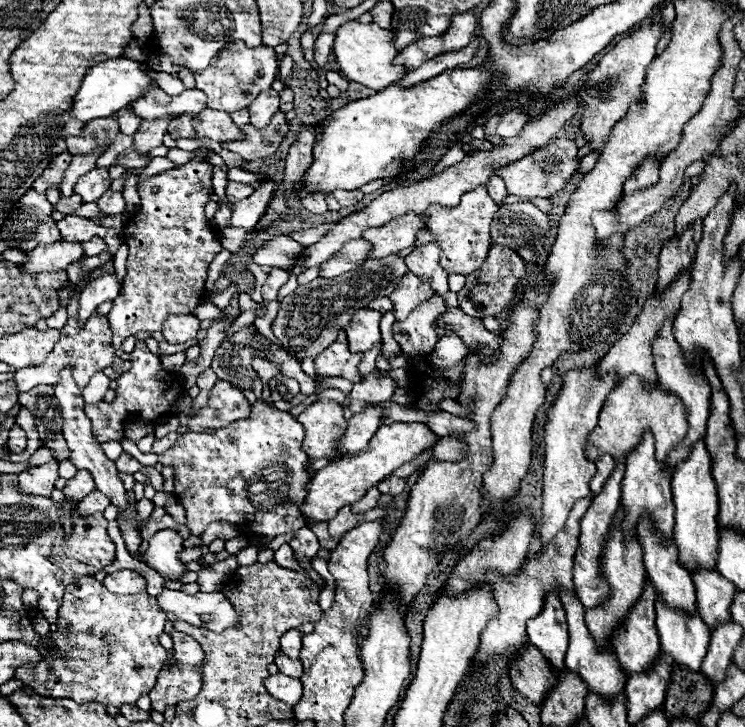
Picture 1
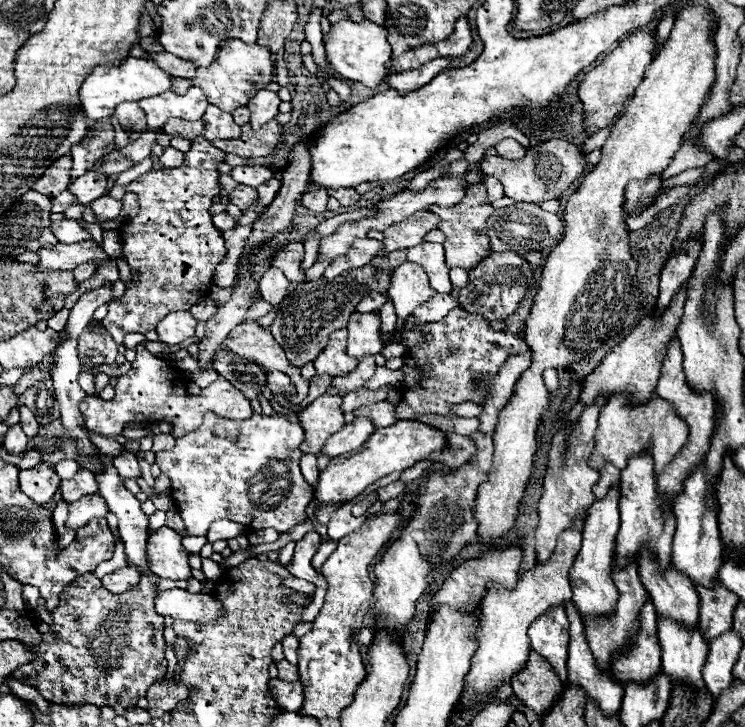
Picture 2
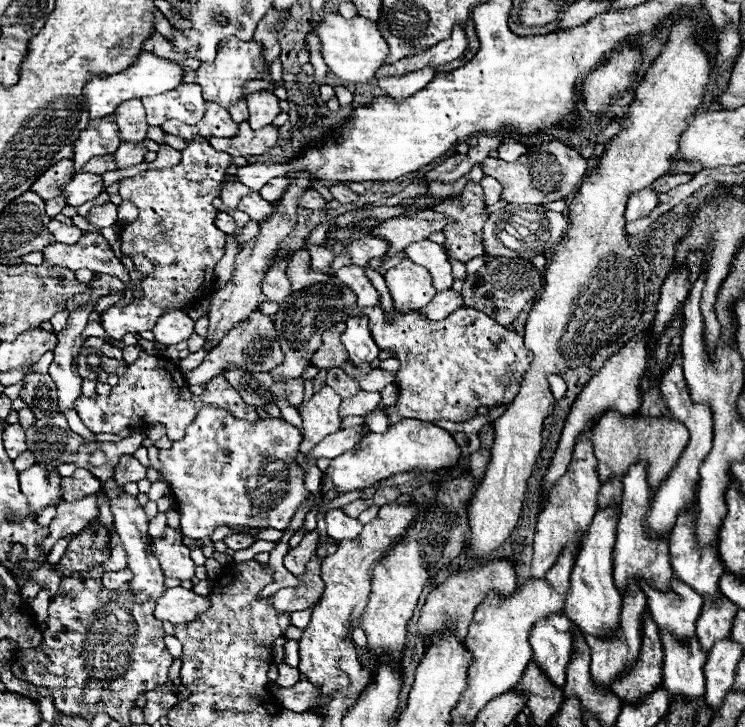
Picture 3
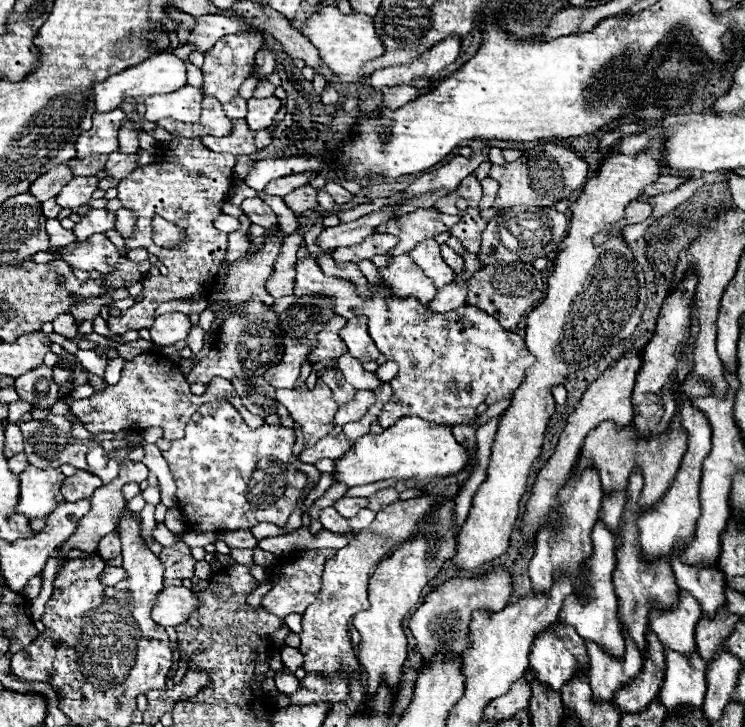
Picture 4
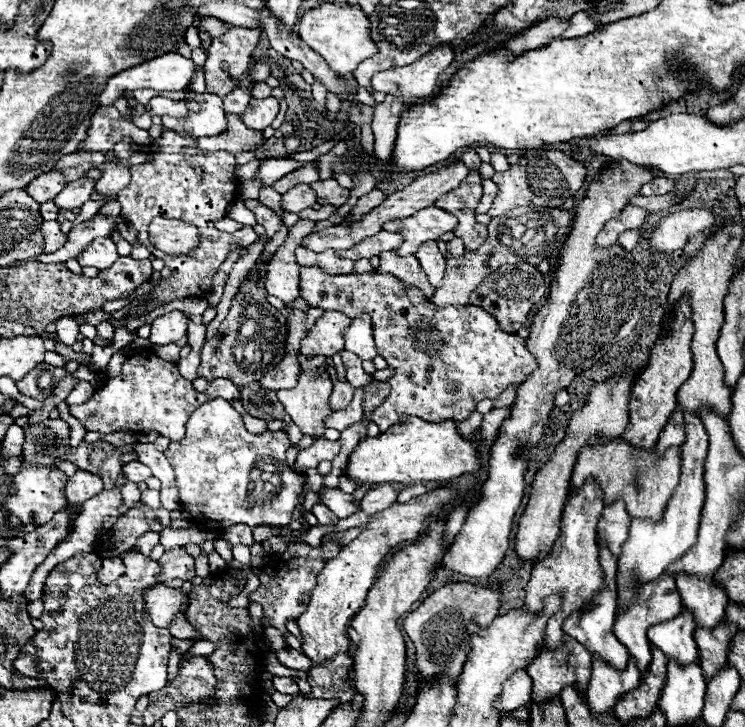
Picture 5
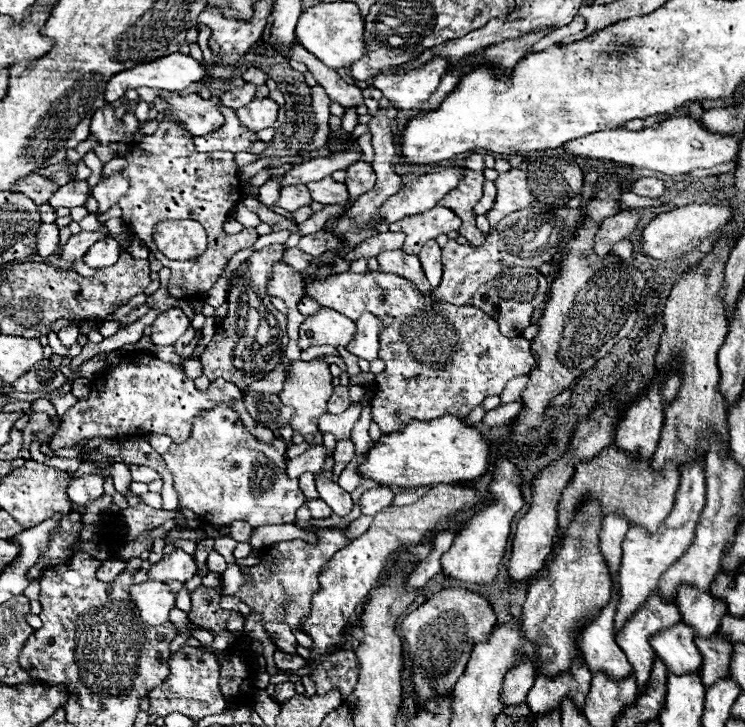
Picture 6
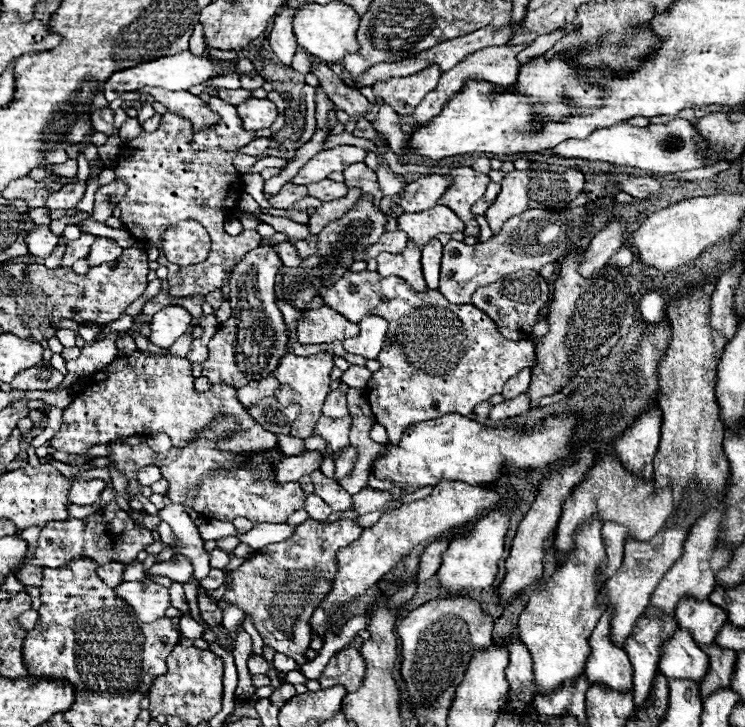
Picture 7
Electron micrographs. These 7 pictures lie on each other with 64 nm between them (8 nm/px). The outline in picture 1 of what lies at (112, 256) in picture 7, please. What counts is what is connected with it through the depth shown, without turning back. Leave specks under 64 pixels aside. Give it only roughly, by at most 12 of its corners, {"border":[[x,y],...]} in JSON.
{"border":[[80,242],[24,250],[28,274],[66,270],[84,254]]}

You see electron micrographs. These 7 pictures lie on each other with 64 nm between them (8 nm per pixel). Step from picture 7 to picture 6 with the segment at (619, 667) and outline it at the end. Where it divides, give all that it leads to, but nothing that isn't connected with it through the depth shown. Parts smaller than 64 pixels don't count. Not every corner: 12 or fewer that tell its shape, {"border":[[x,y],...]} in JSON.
{"border":[[616,594],[576,632],[592,672],[622,680],[632,664],[614,642]]}

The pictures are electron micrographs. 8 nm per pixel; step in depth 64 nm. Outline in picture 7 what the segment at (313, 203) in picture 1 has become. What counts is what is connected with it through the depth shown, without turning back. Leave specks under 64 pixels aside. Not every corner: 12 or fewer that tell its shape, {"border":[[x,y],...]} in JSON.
{"border":[[284,184],[268,202],[272,208],[288,210],[308,196],[304,186]]}

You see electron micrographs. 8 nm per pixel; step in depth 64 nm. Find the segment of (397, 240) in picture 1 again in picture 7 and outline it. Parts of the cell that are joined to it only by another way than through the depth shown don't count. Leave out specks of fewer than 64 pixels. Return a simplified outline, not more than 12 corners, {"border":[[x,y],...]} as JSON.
{"border":[[448,206],[424,214],[402,214],[398,230],[416,248],[438,234],[462,232],[462,220]]}

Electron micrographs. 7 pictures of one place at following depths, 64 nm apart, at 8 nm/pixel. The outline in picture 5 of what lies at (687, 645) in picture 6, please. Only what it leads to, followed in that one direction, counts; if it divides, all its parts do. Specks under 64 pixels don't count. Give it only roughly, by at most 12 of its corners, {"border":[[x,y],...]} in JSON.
{"border":[[682,612],[648,630],[666,656],[680,664],[698,660],[696,620]]}

